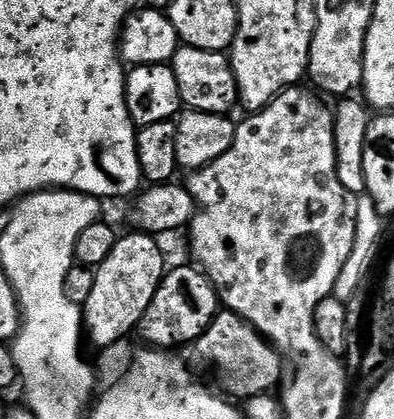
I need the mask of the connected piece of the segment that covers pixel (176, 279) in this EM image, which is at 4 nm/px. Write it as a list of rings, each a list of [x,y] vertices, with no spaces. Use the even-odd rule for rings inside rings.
[[[178,265],[175,269],[173,266],[162,274],[160,287],[156,287],[156,295],[152,295],[152,303],[148,303],[148,311],[144,311],[137,328],[147,346],[159,351],[174,351],[177,345],[198,341],[211,332],[214,318],[220,312],[218,292],[201,269],[190,265]]]

